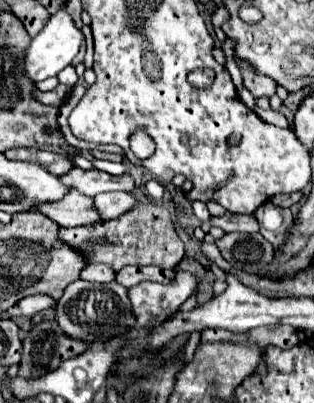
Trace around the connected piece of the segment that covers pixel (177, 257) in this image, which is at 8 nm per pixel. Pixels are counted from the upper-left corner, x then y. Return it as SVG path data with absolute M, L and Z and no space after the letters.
M140 202L140 210L132 210L132 214L122 214L116 220L108 220L104 224L96 224L90 228L62 228L60 238L64 242L72 242L80 246L80 250L88 250L92 254L92 264L110 264L114 270L122 266L148 266L156 264L164 270L172 270L184 258L184 242L180 240L172 214L166 208L154 206L150 202Z

